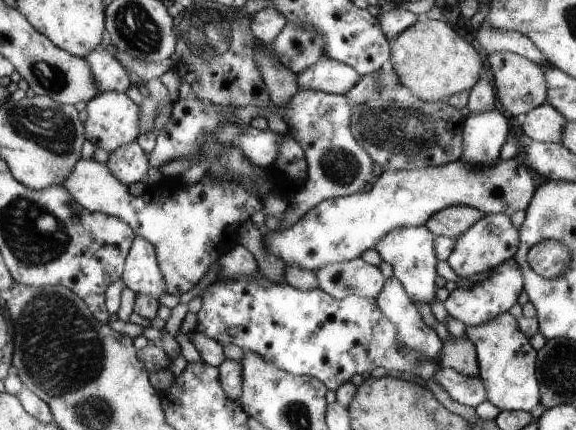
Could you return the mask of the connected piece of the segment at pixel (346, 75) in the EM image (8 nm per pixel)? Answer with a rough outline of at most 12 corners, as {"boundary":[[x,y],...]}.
{"boundary":[[329,58],[296,75],[298,91],[343,95],[360,82],[349,65]]}

